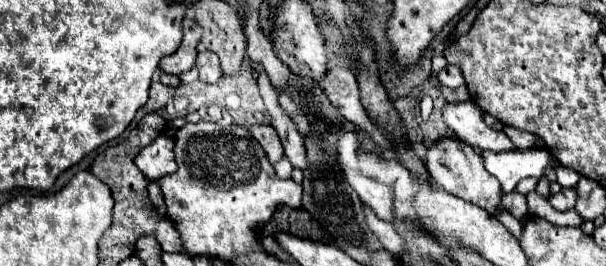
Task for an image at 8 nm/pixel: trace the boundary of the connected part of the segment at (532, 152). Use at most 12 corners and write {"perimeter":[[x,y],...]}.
{"perimeter":[[546,149],[484,151],[484,167],[514,191],[558,163]]}

